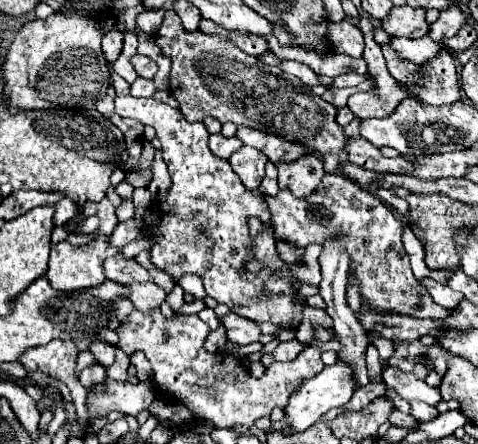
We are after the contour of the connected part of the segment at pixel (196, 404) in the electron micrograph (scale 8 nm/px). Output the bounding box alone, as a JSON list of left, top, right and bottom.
[116,308,324,428]

